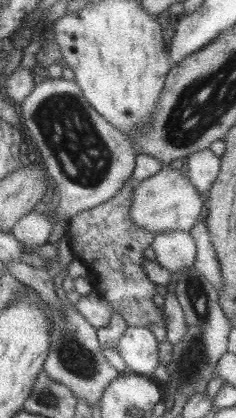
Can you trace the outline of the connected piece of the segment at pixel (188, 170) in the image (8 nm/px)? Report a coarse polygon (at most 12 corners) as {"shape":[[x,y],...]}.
{"shape":[[206,149],[187,156],[182,171],[204,196],[220,157]]}

